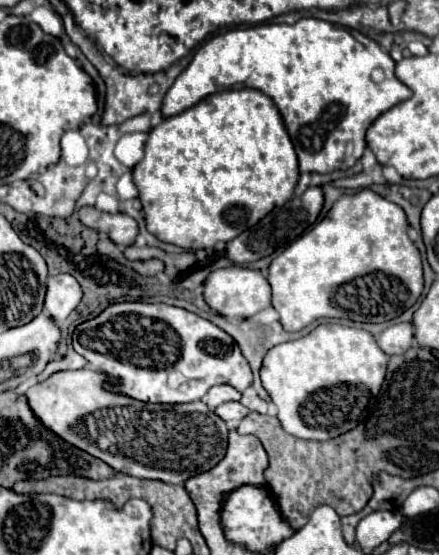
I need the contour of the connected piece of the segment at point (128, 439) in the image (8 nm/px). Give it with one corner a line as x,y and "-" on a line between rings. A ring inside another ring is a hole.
85,366
81,370
61,370
51,374
47,380
33,384
25,392
25,398
35,418
43,424
43,428
55,432
71,446
103,460
115,472
123,472
135,478
183,484
191,476
211,470
225,456
227,426
201,400
189,404
149,404
121,394
111,394
103,390
103,382
111,382
111,378
107,378
107,374
99,374
91,366

